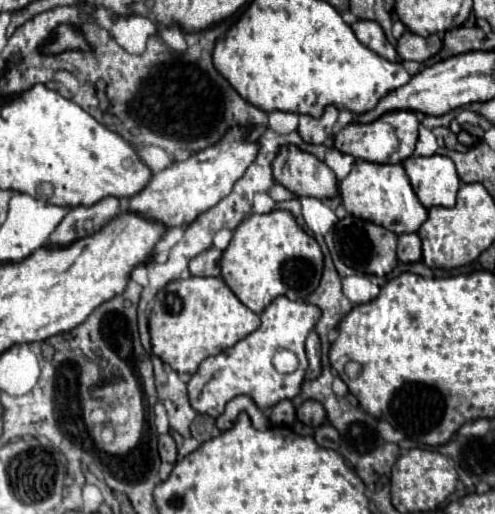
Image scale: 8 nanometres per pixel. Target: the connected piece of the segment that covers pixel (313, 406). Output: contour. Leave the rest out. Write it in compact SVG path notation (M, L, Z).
M304 401L296 409L296 417L306 425L322 425L326 421L326 411L318 401Z

